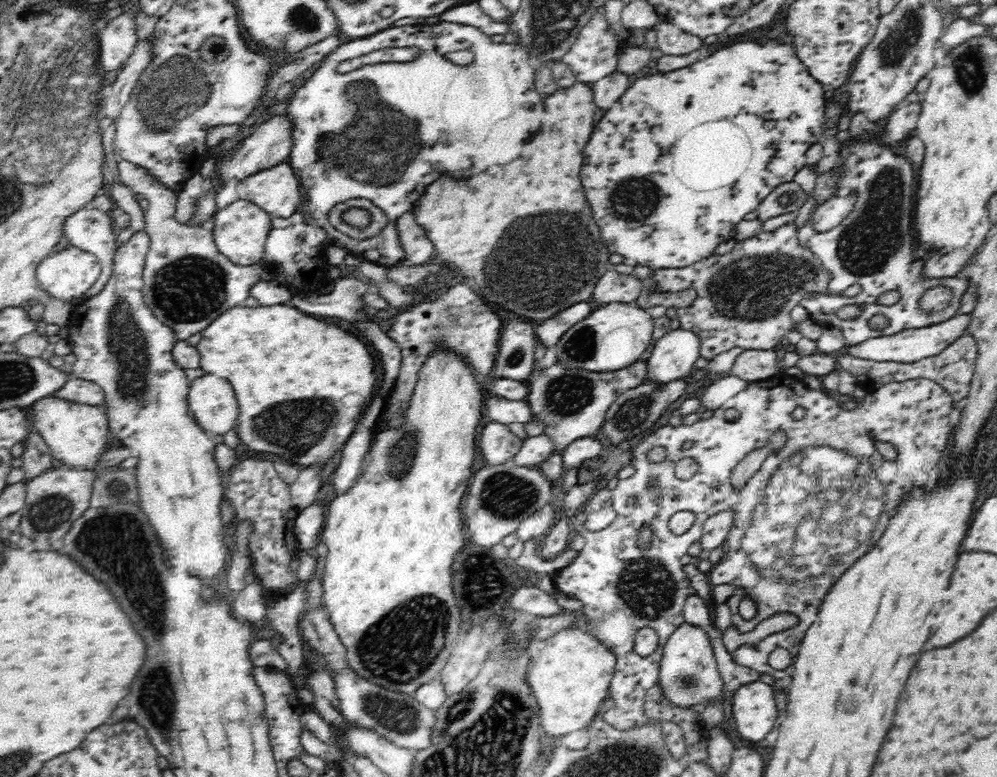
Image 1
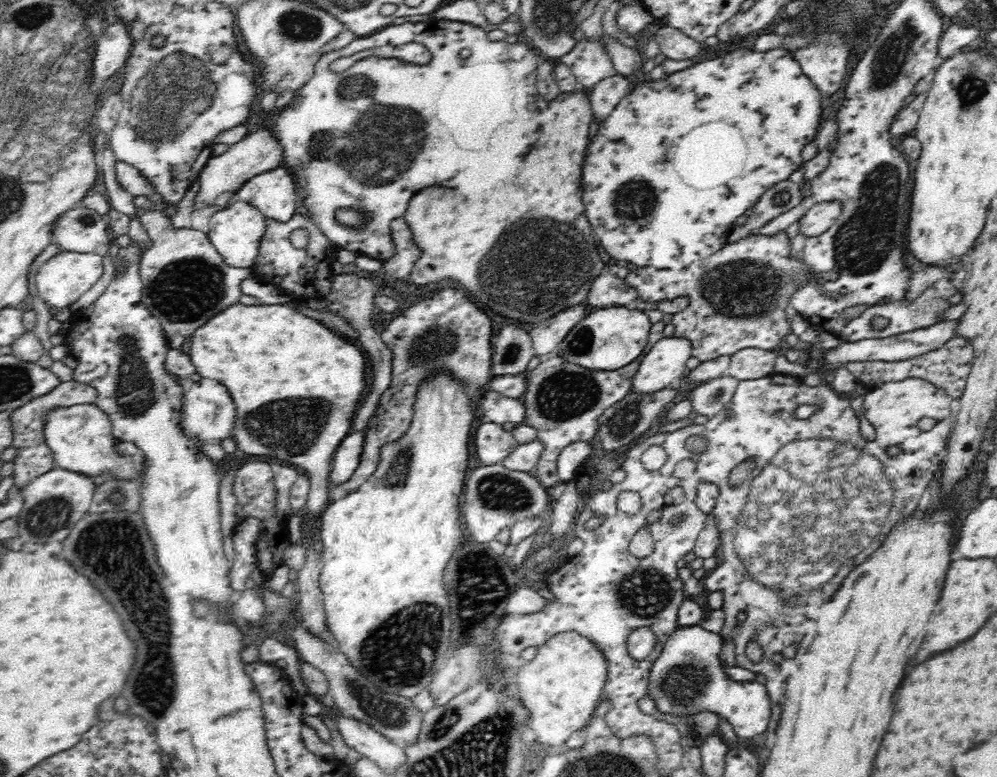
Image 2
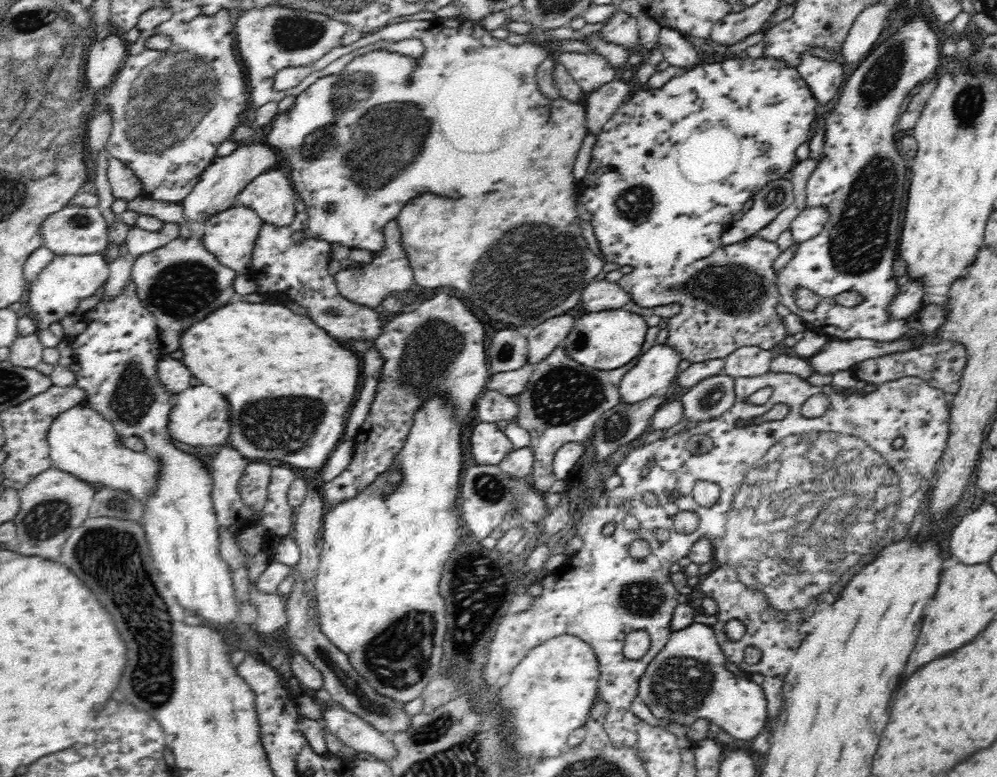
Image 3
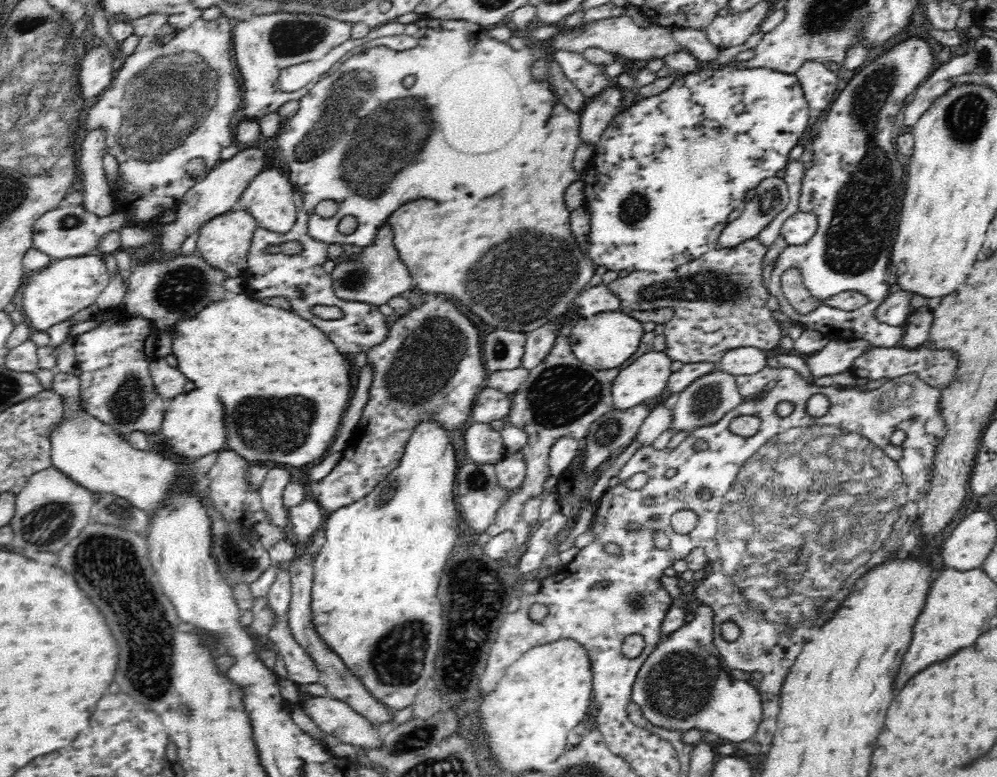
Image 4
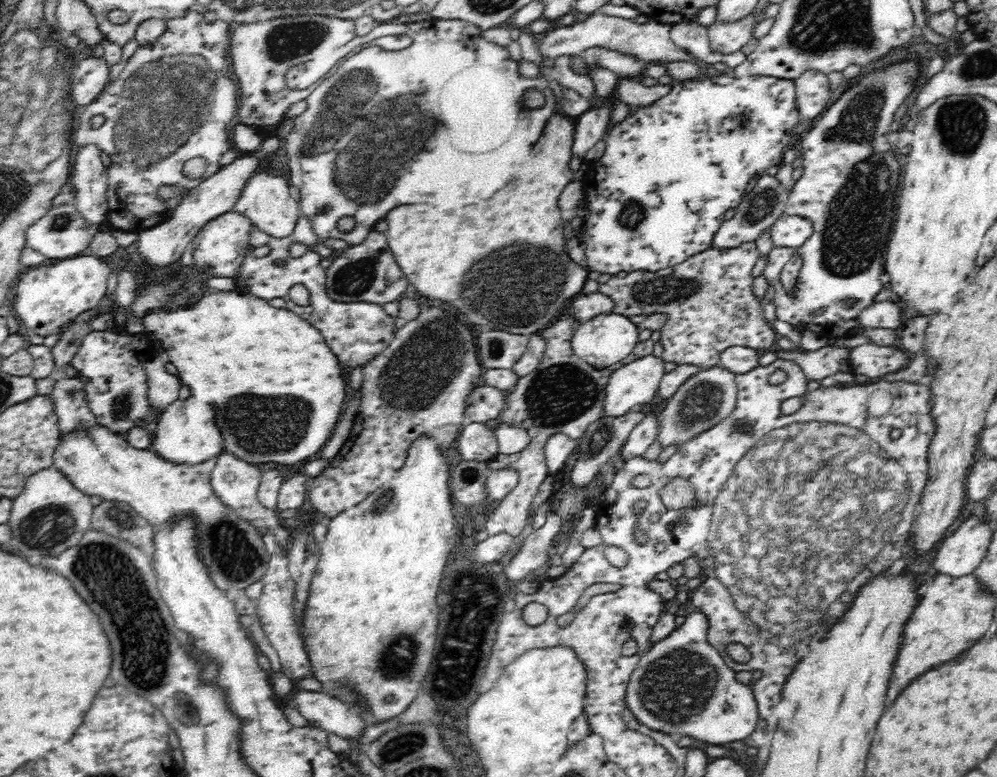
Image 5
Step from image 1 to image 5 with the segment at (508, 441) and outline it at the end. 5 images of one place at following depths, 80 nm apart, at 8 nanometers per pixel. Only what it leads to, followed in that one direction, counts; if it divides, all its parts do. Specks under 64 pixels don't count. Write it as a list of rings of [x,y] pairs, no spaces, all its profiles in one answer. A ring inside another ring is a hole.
[[[470,423],[462,428],[458,440],[458,453],[464,461],[488,462],[498,457],[500,447],[496,433],[485,423]]]

